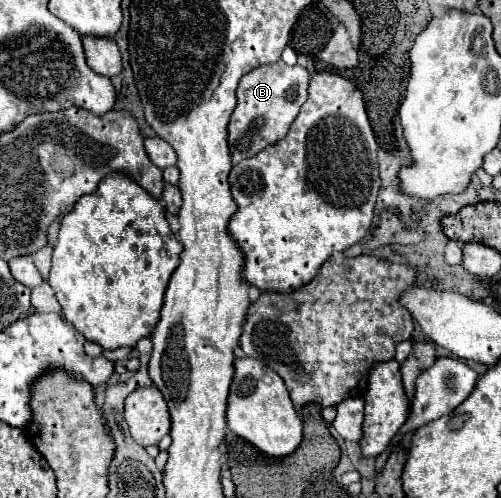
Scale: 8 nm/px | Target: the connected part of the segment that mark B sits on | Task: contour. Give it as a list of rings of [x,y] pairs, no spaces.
[[[284,61],[262,65],[260,69],[254,69],[240,79],[236,89],[238,105],[228,125],[228,145],[234,165],[242,159],[258,155],[262,149],[280,141],[288,133],[300,107],[308,99],[308,83],[310,73],[304,67],[290,67]]]

